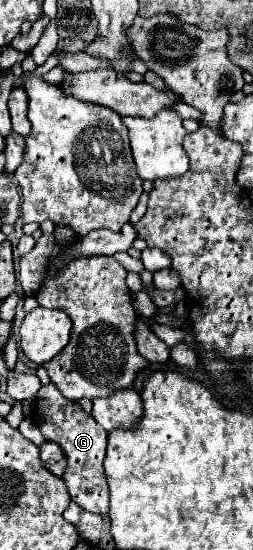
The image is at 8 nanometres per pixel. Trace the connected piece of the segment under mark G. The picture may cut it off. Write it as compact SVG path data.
M49 383L43 385L35 397L35 411L33 421L41 429L45 441L53 441L61 447L67 467L63 473L63 481L67 485L67 491L71 499L85 511L107 515L109 513L109 489L103 473L103 459L107 451L107 437L109 433L95 423L95 419L81 409L79 403L73 403L65 399L59 389Z

